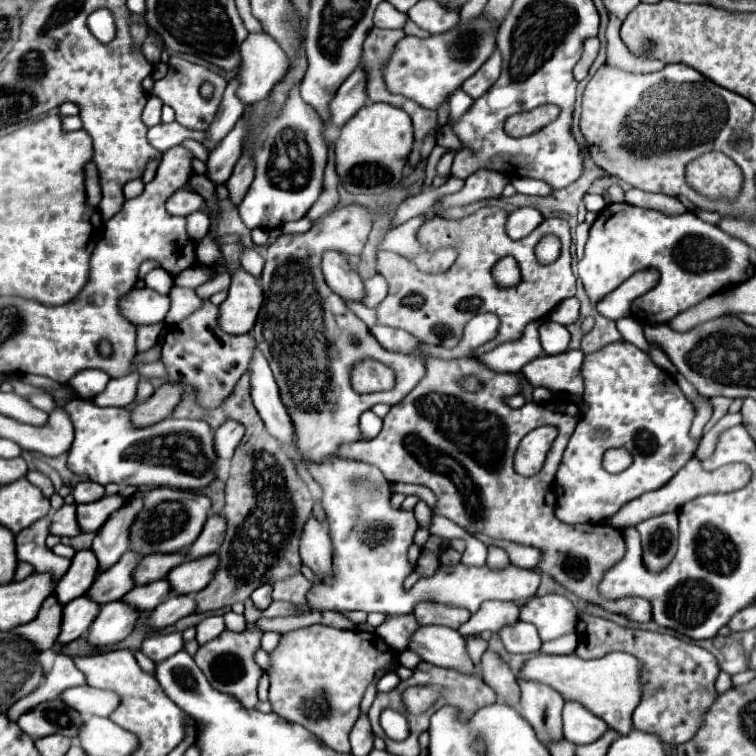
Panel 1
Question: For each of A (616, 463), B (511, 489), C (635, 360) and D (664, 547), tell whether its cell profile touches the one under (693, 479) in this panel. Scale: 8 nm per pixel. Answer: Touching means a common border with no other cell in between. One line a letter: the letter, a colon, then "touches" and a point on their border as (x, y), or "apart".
A: apart
B: touches (613, 526)
C: touches (648, 492)
D: touches (655, 515)

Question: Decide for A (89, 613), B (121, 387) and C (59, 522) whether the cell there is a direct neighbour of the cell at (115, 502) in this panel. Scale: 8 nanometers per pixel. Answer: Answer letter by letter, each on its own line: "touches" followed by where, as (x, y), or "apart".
A: apart
B: apart
C: touches (76, 519)

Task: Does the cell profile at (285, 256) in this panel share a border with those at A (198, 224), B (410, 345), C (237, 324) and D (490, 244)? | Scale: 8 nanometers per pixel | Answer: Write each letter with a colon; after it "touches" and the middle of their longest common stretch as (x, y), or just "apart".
A: apart
B: touches (391, 349)
C: touches (261, 304)
D: touches (488, 339)

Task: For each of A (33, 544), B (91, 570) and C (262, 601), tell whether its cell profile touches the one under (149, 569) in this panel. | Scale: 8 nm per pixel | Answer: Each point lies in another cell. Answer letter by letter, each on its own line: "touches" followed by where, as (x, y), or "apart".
A: apart
B: apart
C: apart

